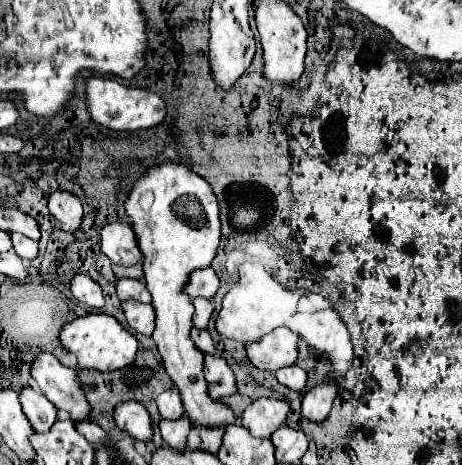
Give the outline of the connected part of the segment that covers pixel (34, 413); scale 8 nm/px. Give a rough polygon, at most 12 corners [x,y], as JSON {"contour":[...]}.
{"contour":[[31,386],[21,388],[19,402],[33,430],[47,432],[57,408]]}

